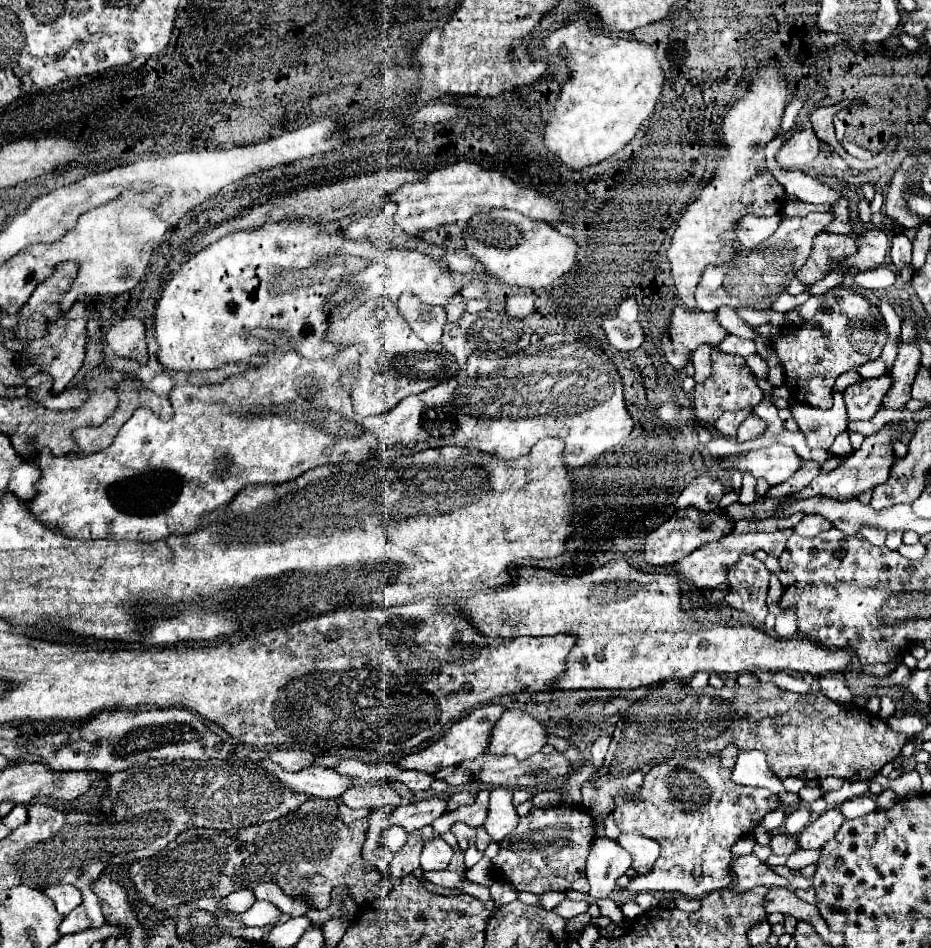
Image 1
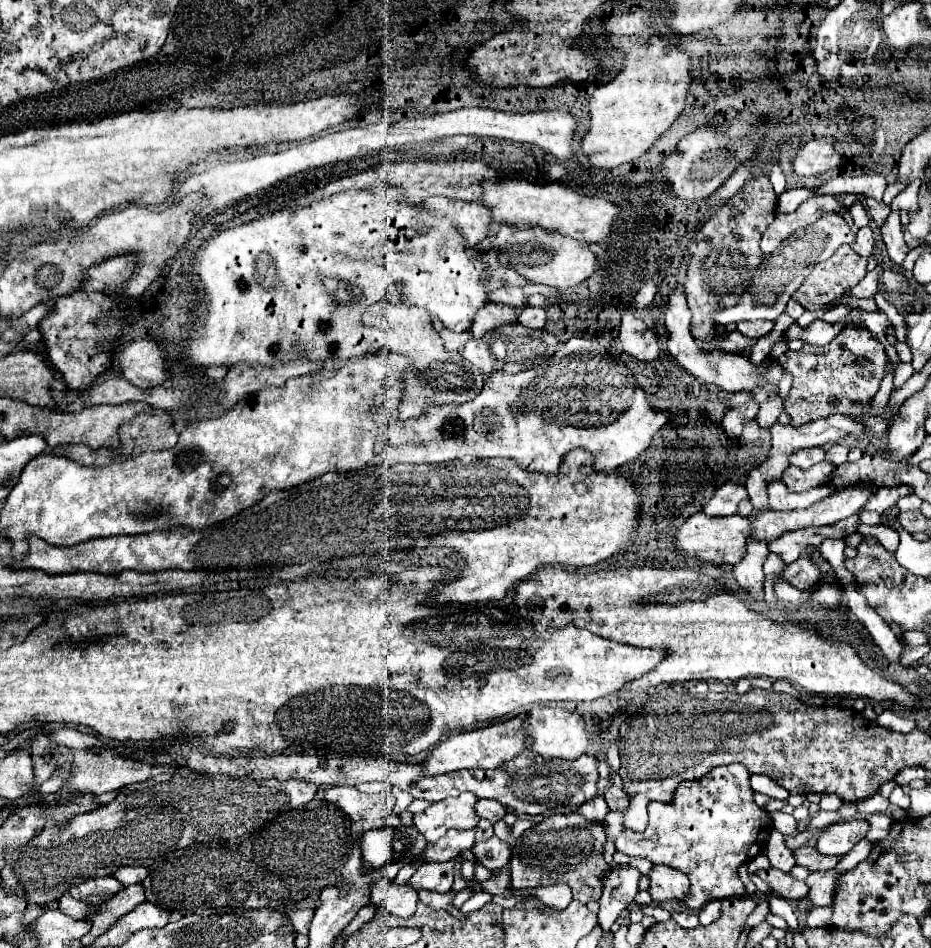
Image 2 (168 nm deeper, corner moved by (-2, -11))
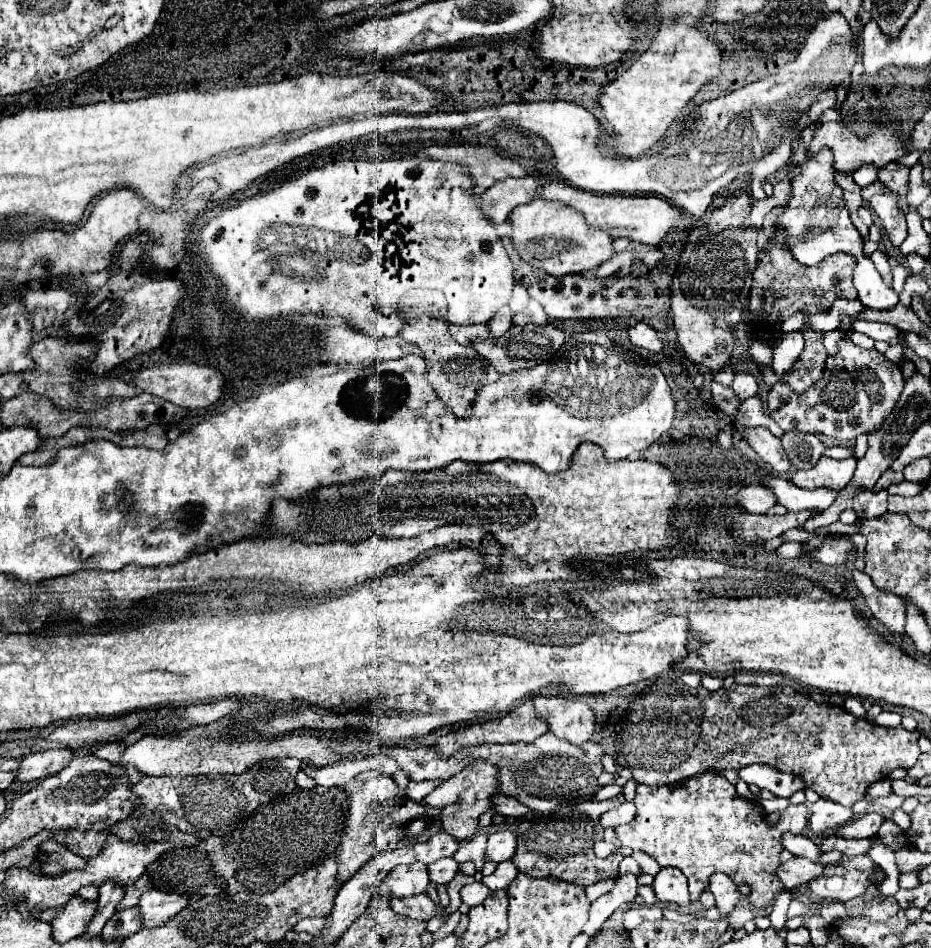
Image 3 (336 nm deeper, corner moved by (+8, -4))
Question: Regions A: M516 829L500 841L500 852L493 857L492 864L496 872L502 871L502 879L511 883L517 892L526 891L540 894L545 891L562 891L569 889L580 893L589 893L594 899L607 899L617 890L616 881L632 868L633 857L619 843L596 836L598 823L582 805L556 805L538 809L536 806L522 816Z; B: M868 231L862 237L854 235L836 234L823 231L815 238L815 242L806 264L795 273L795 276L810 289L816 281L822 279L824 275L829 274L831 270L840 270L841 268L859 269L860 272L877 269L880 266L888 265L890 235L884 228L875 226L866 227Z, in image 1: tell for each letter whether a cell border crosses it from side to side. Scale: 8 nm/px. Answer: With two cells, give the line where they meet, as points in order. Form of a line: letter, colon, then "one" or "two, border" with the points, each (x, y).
A: two, border (596, 837), (591, 842), (584, 863), (584, 873), (590, 887), (589, 892)
B: two, border (856, 237), (856, 250), (848, 256), (837, 260), (831, 266), (832, 268)

